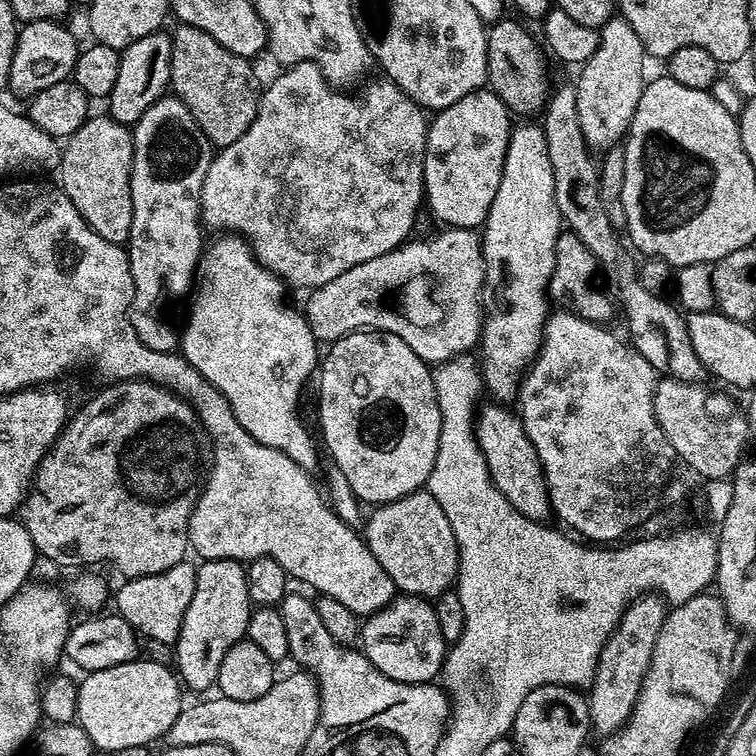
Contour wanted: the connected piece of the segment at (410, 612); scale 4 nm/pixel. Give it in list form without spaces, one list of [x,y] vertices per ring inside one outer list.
[[[397,595],[385,608],[363,621],[359,647],[386,678],[407,684],[427,684],[441,675],[446,643],[434,607],[425,597]]]

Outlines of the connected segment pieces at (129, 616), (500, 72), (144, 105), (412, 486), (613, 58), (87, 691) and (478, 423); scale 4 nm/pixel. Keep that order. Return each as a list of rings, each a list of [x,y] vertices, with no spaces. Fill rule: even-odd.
[[[188,563],[170,566],[170,570],[162,570],[162,574],[133,576],[125,579],[117,592],[115,589],[115,611],[123,620],[130,622],[132,629],[141,637],[175,645],[182,630],[182,618],[186,618],[186,610],[190,606],[190,598],[194,598],[197,565]]]
[[[501,18],[488,28],[488,83],[487,87],[497,98],[507,106],[509,113],[520,118],[532,118],[535,114],[543,113],[544,105],[548,103],[550,83],[548,84],[548,64],[544,61],[546,52],[543,47],[519,24],[521,21]]]
[[[161,30],[146,34],[146,38],[138,38],[138,42],[130,42],[130,46],[120,52],[118,78],[114,82],[114,90],[106,97],[106,104],[109,104],[107,115],[119,124],[136,125],[142,114],[169,91],[171,50],[172,37],[167,31]]]
[[[365,330],[365,331],[363,331],[363,332],[352,332],[352,333],[350,333],[350,334],[349,334],[349,336],[344,336],[344,337],[343,337],[343,338],[341,338],[341,340],[334,340],[334,341],[331,341],[331,344],[330,344],[330,347],[329,347],[329,348],[332,348],[332,349],[330,349],[330,350],[329,350],[329,352],[328,352],[328,357],[326,357],[326,358],[325,358],[325,360],[324,360],[324,357],[323,357],[323,360],[322,360],[322,363],[321,363],[321,364],[320,364],[320,365],[319,365],[319,368],[318,368],[318,380],[319,380],[319,376],[320,376],[320,436],[321,436],[321,437],[320,437],[320,436],[319,436],[319,439],[320,439],[320,440],[321,440],[321,441],[322,441],[322,444],[323,444],[323,440],[322,440],[322,439],[324,439],[324,444],[325,444],[325,446],[326,446],[326,447],[328,447],[328,452],[329,452],[329,454],[330,454],[330,455],[332,455],[332,461],[331,461],[331,463],[332,463],[332,464],[333,464],[333,465],[334,465],[334,466],[335,466],[335,467],[336,467],[336,468],[337,468],[337,469],[338,469],[338,470],[342,470],[342,474],[346,474],[346,482],[350,482],[350,490],[354,490],[354,494],[355,494],[355,495],[356,495],[356,497],[358,497],[358,499],[359,499],[359,500],[360,500],[360,502],[361,502],[361,505],[364,505],[364,506],[379,506],[379,505],[382,505],[382,504],[389,504],[389,503],[390,503],[390,502],[394,502],[394,501],[395,501],[395,500],[397,500],[397,499],[398,499],[398,498],[402,498],[402,497],[403,497],[403,496],[405,496],[405,495],[406,495],[406,494],[410,494],[410,493],[411,493],[411,492],[418,492],[418,491],[421,491],[421,489],[423,489],[423,488],[424,488],[424,487],[425,487],[425,485],[427,485],[427,482],[428,482],[428,479],[429,479],[429,478],[430,478],[430,470],[434,470],[434,460],[435,460],[435,459],[436,459],[436,458],[438,458],[438,438],[439,438],[439,437],[440,437],[440,435],[441,435],[441,434],[442,434],[442,414],[441,414],[441,413],[440,413],[440,411],[439,411],[439,410],[438,410],[438,398],[437,398],[437,397],[436,397],[436,391],[435,391],[435,390],[434,390],[434,382],[433,382],[433,381],[432,381],[432,368],[431,368],[431,367],[429,367],[429,365],[427,365],[427,364],[425,364],[425,363],[424,363],[424,360],[423,360],[423,359],[422,359],[422,358],[418,358],[418,354],[414,354],[414,350],[410,350],[410,346],[406,346],[406,342],[402,342],[402,338],[398,338],[398,337],[397,337],[397,336],[395,336],[395,335],[394,335],[394,334],[390,334],[390,333],[389,333],[389,332],[374,332],[374,331],[371,331],[371,330]]]
[[[613,18],[605,22],[603,28],[599,29],[600,45],[598,50],[579,69],[580,77],[574,80],[576,86],[576,97],[578,98],[578,123],[582,126],[582,134],[589,149],[607,150],[615,148],[627,137],[628,127],[634,118],[634,110],[638,110],[638,98],[642,98],[642,90],[646,83],[644,76],[644,60],[646,53],[638,34],[634,34],[634,26],[622,18]]]
[[[145,658],[131,660],[122,666],[110,666],[110,670],[89,672],[83,679],[78,684],[78,723],[92,740],[93,749],[100,751],[101,748],[108,754],[126,750],[126,746],[152,746],[155,740],[163,741],[182,707],[182,684],[177,673],[171,667]]]
[[[488,402],[481,407],[474,417],[476,441],[486,458],[486,466],[490,470],[490,478],[498,490],[518,510],[520,514],[531,520],[547,521],[552,512],[552,503],[548,497],[548,487],[544,481],[544,471],[538,458],[538,450],[524,433],[524,423],[519,415],[512,412],[511,407],[500,402]]]

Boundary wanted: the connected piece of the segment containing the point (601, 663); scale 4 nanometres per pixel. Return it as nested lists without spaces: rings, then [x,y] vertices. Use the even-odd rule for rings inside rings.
[[[659,595],[640,596],[622,614],[598,658],[596,673],[587,693],[588,718],[601,737],[611,736],[630,718],[654,654],[654,642],[664,625],[666,604]],[[592,692],[592,693],[591,693]]]

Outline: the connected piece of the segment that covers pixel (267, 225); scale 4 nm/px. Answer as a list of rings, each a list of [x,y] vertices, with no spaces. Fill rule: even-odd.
[[[307,60],[306,62],[298,62],[297,64],[287,65],[283,69],[281,76],[273,78],[269,84],[261,91],[260,104],[257,106],[257,116],[250,123],[249,129],[236,142],[233,142],[225,148],[219,149],[213,155],[210,162],[210,170],[206,170],[206,182],[202,184],[202,194],[200,195],[200,218],[205,229],[220,228],[216,230],[223,230],[228,234],[235,234],[244,237],[248,241],[252,252],[258,257],[261,264],[265,264],[274,275],[280,277],[289,289],[305,288],[311,290],[314,288],[321,288],[326,286],[326,282],[334,282],[334,278],[338,278],[338,274],[346,274],[346,270],[354,270],[354,266],[362,266],[362,262],[370,262],[370,258],[378,258],[382,254],[386,254],[390,250],[401,247],[413,235],[412,227],[416,224],[416,215],[419,214],[420,208],[422,212],[422,205],[425,203],[426,197],[424,194],[424,155],[426,154],[426,138],[428,137],[428,126],[430,123],[430,116],[425,109],[420,105],[415,104],[406,93],[398,87],[393,80],[387,78],[379,78],[373,84],[368,84],[364,88],[364,93],[355,100],[352,96],[347,96],[347,91],[341,90],[329,84],[327,78],[322,74],[322,70],[314,62]]]

